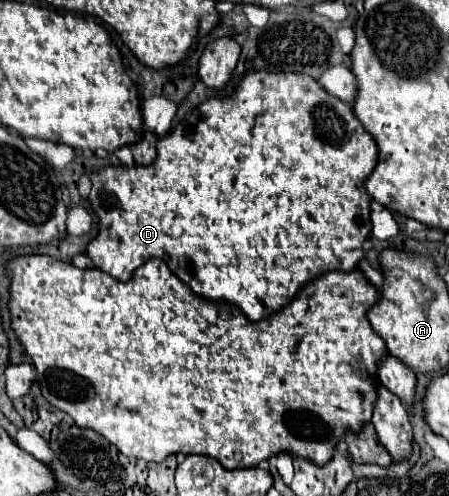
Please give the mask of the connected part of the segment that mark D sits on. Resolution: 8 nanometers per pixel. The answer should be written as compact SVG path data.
M247 72L233 94L225 98L209 98L201 102L193 112L189 112L173 130L169 130L157 142L157 158L149 166L105 166L99 172L87 174L91 178L91 192L87 196L91 210L99 216L99 232L87 244L87 256L91 258L93 266L107 272L117 280L129 280L129 274L141 264L149 260L149 256L157 256L165 260L169 270L181 278L195 294L201 294L207 300L225 300L241 308L241 312L257 322L261 318L269 318L279 308L289 304L297 290L305 286L307 280L321 276L331 270L355 270L357 262L363 258L363 242L371 234L371 220L369 220L369 204L371 198L363 186L365 178L373 172L377 164L377 144L373 136L361 126L355 118L351 104L331 96L315 78L309 74L295 74L295 72Z

